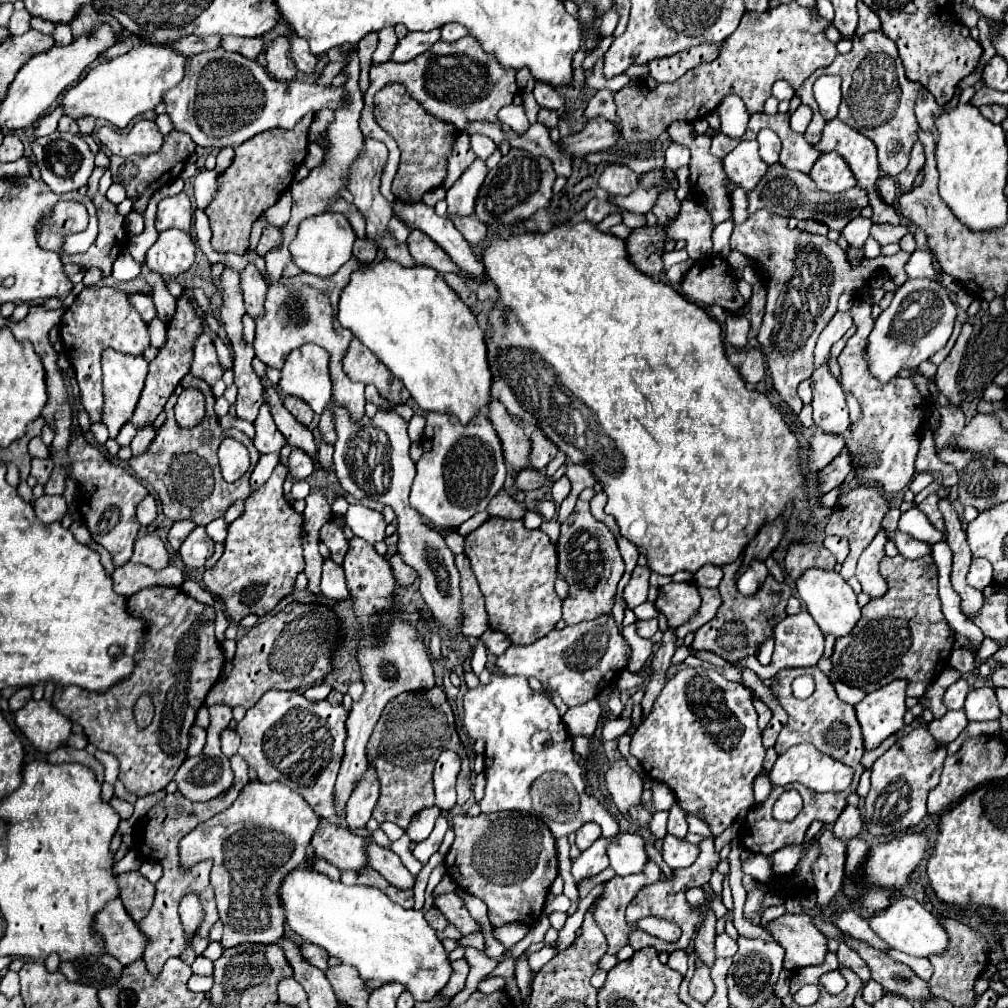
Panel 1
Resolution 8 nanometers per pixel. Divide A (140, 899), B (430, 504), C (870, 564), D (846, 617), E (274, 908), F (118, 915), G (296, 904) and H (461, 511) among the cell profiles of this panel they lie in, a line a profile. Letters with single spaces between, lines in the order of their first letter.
A
B H
C
D
E
F
G

